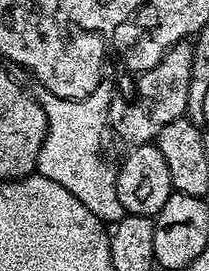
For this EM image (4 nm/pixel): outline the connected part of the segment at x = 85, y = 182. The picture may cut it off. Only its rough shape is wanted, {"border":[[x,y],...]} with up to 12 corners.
{"border":[[32,95],[47,116],[37,173],[104,223],[126,211],[100,150],[116,97]]}

